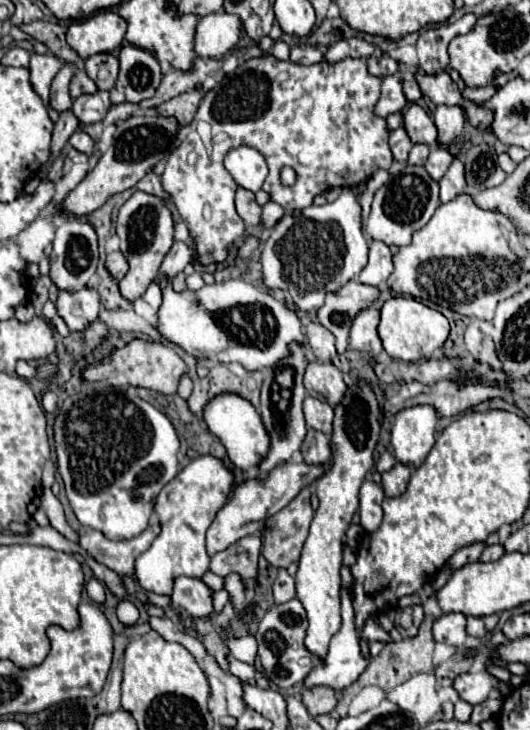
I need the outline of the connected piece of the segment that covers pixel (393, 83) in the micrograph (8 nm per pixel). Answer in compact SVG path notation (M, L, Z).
M388 75L382 79L382 93L380 101L376 103L376 113L380 117L388 117L390 113L402 111L406 107L406 97L402 91L402 77L400 75Z

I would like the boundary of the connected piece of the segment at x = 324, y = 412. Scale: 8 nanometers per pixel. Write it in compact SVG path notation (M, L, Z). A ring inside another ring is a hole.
M306 397L304 399L304 417L306 417L306 425L324 433L332 433L332 417L334 411L326 401L320 401L316 397Z

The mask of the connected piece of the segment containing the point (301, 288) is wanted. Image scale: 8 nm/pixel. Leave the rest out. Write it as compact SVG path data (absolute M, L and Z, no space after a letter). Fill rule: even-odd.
M344 189L332 203L286 213L262 249L266 287L286 291L294 305L304 311L318 309L324 295L356 277L366 261L368 241L362 231L362 207L352 189Z

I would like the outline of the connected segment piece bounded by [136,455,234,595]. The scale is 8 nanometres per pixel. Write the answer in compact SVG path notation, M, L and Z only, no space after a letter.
M200 455L160 491L156 513L160 517L162 533L154 539L150 549L136 559L136 579L144 591L170 595L176 577L202 577L208 571L210 557L206 553L206 531L216 519L216 513L226 505L232 489L234 471L218 457Z

